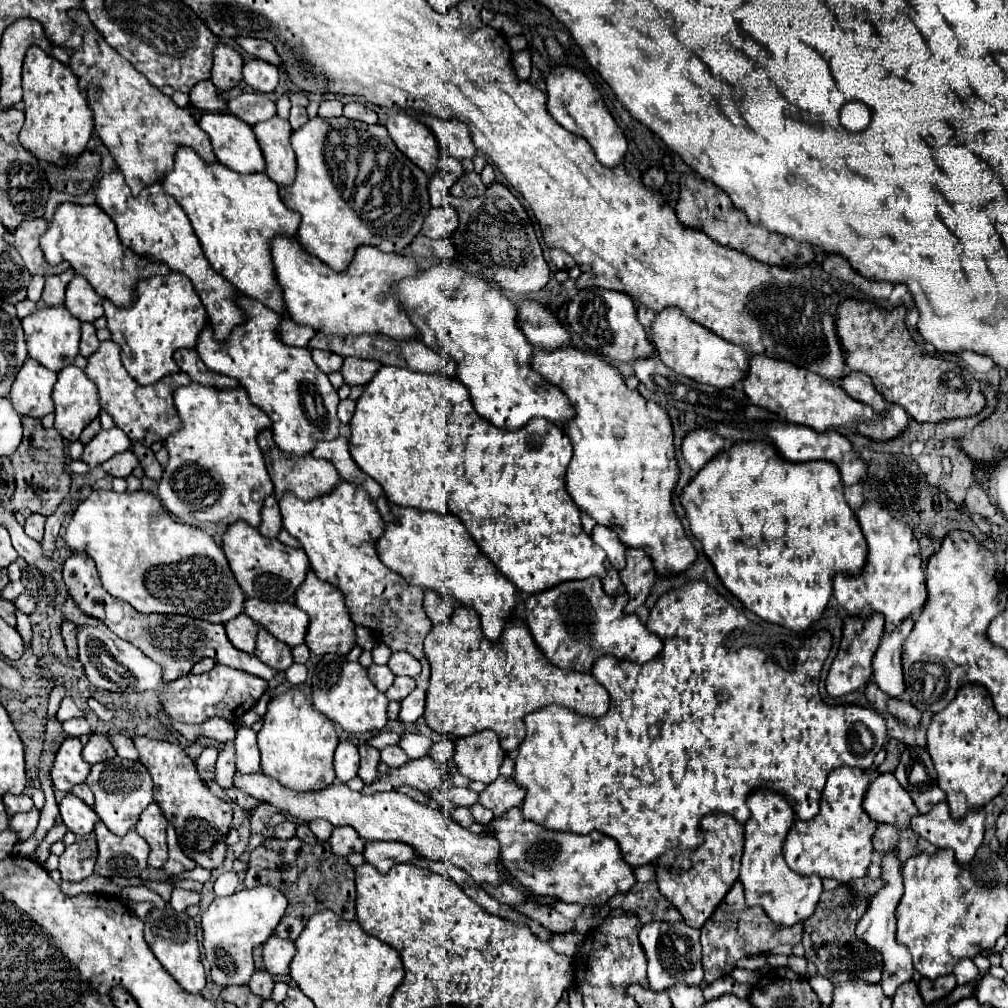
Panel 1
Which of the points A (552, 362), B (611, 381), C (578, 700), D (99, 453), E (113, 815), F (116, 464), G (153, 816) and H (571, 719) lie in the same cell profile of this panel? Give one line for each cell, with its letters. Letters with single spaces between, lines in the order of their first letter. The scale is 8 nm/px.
A B
C
D
E
F
G
H

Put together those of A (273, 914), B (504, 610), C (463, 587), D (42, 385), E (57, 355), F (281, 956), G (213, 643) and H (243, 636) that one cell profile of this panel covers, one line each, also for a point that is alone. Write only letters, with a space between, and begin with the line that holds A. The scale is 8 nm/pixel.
A
B C
D
E
F
G
H

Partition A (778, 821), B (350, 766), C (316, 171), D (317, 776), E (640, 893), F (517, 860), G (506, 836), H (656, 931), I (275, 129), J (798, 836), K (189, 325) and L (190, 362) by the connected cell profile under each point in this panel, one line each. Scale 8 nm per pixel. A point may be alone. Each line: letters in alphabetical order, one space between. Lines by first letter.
A
B
C
D
E
F G
H
I
J
K
L

